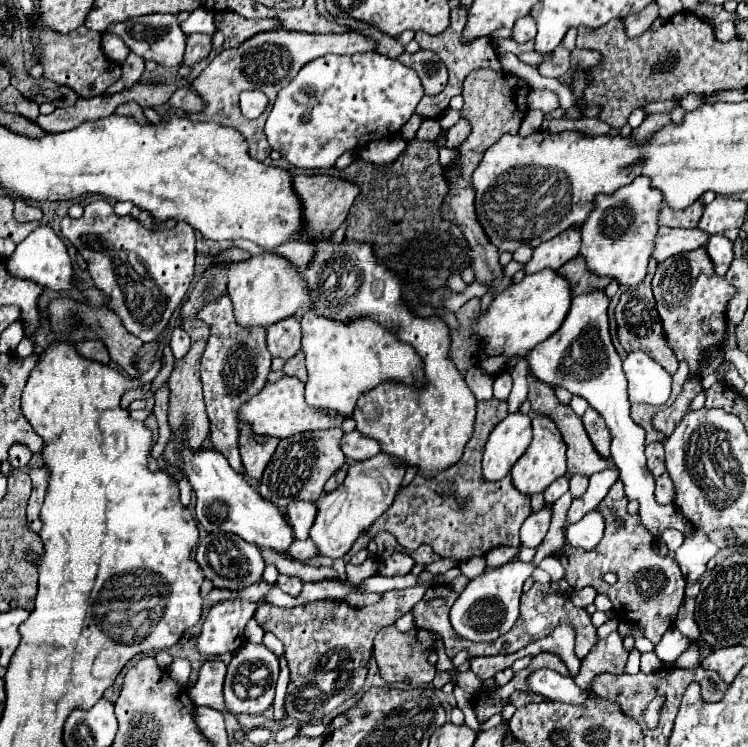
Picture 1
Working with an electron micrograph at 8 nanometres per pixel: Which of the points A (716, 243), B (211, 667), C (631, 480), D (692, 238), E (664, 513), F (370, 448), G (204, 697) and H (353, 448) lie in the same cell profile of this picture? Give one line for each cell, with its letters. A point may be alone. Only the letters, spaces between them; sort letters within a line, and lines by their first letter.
A
B G
C E
D
F H

